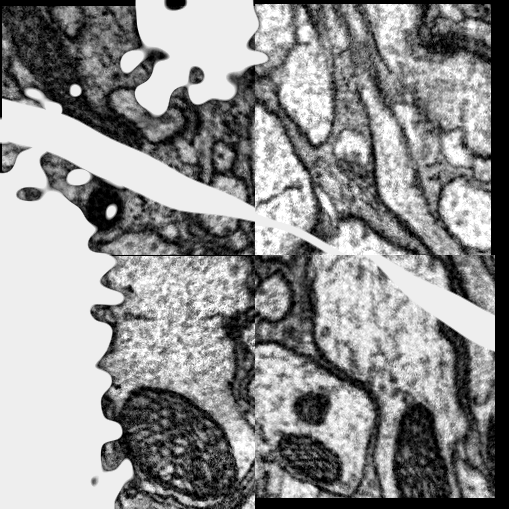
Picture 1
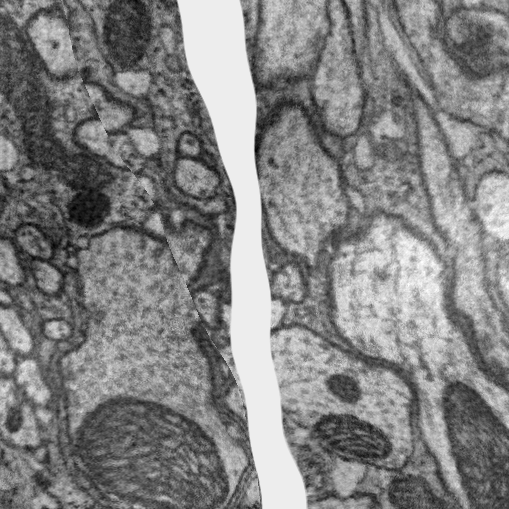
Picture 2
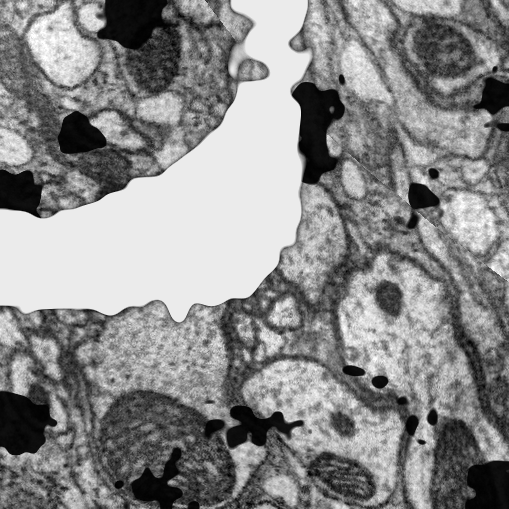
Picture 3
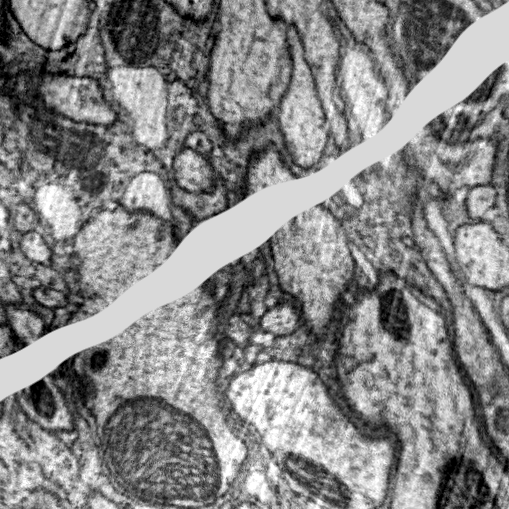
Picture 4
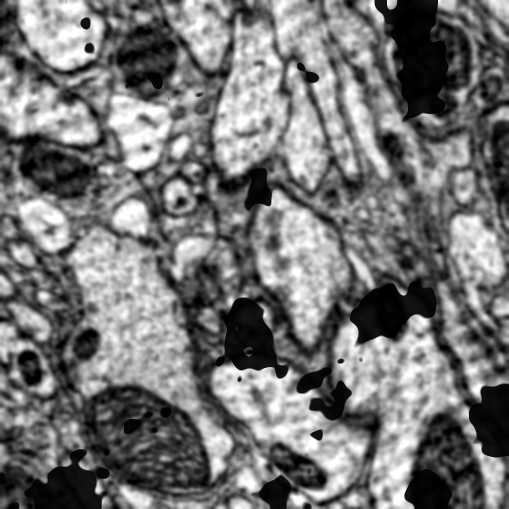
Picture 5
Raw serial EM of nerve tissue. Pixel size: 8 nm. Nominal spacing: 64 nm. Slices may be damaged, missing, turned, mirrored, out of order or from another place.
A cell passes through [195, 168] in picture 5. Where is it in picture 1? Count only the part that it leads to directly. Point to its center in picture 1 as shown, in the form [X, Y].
[224, 156]

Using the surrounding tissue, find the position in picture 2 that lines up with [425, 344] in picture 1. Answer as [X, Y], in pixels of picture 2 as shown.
[441, 319]

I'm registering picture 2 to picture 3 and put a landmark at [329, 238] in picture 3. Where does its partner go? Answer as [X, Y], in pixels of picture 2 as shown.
[326, 218]

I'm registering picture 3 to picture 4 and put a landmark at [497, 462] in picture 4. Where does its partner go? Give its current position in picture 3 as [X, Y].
[489, 433]

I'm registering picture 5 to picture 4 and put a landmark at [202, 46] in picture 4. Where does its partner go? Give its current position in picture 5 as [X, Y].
[217, 81]

